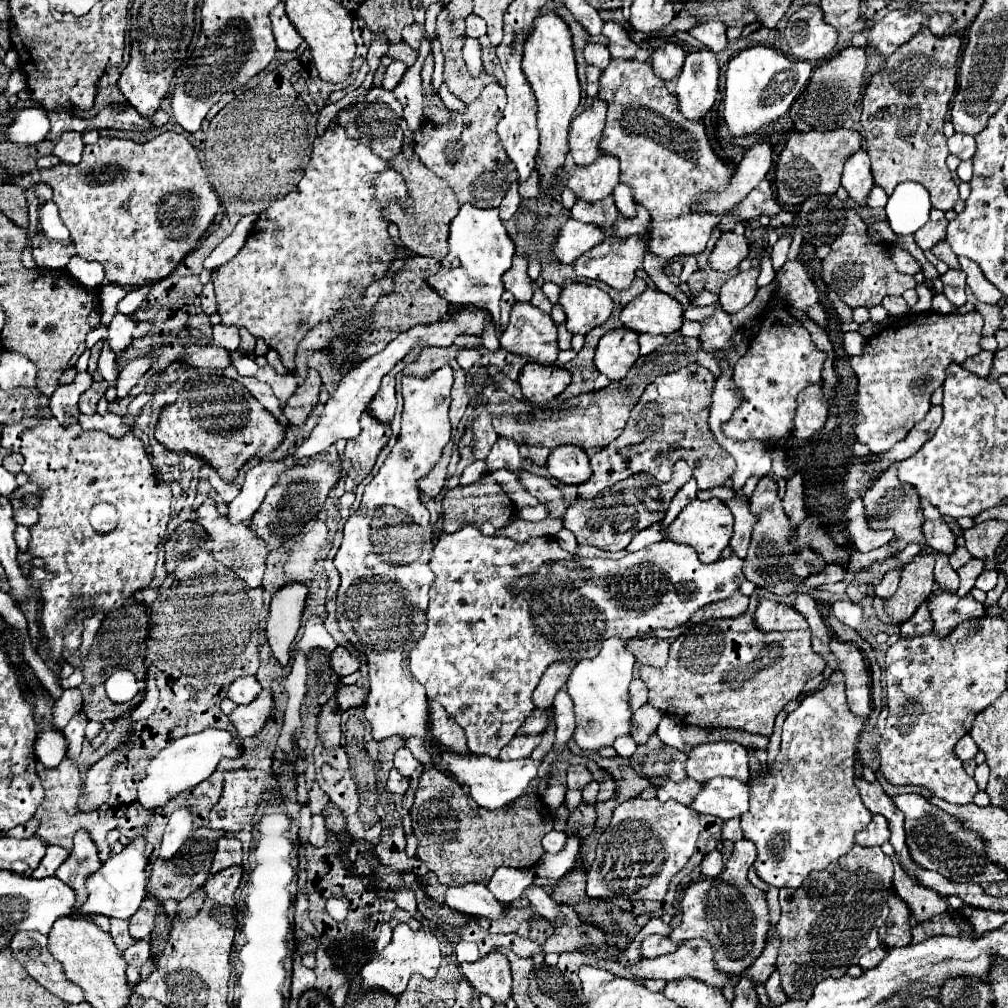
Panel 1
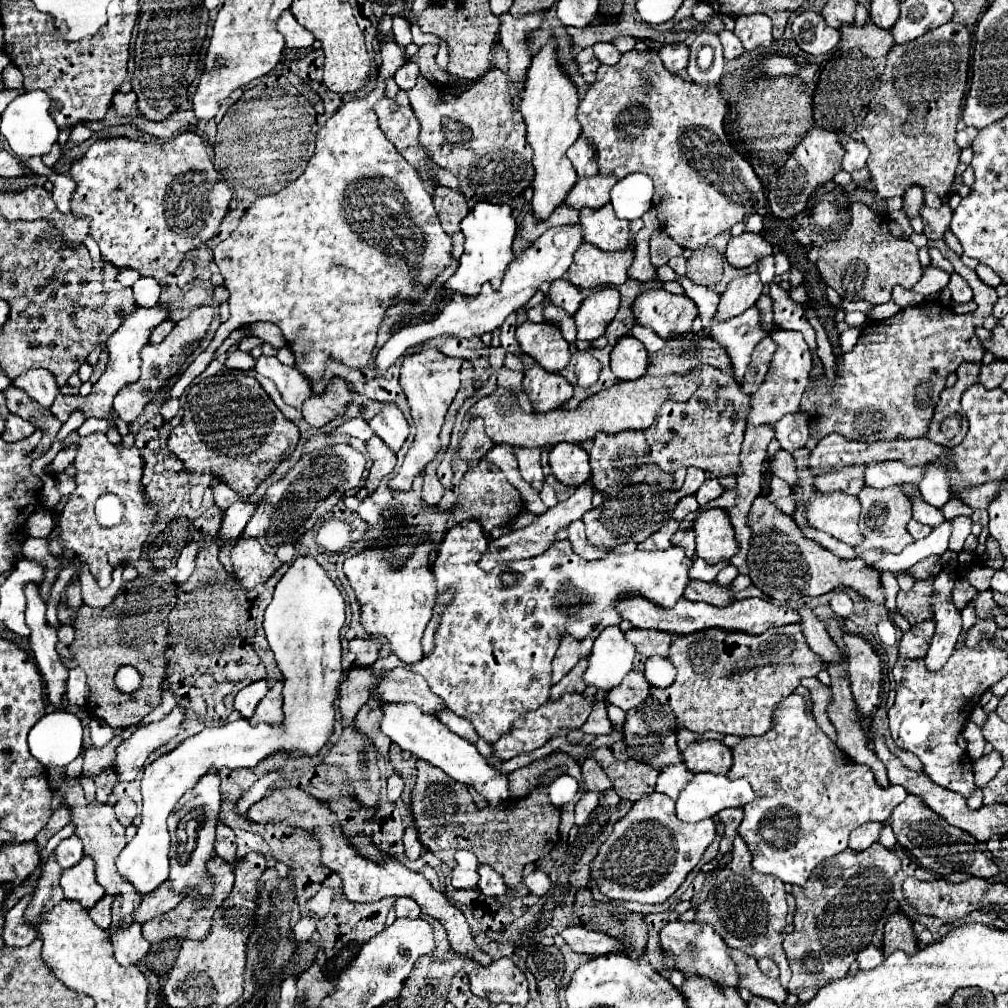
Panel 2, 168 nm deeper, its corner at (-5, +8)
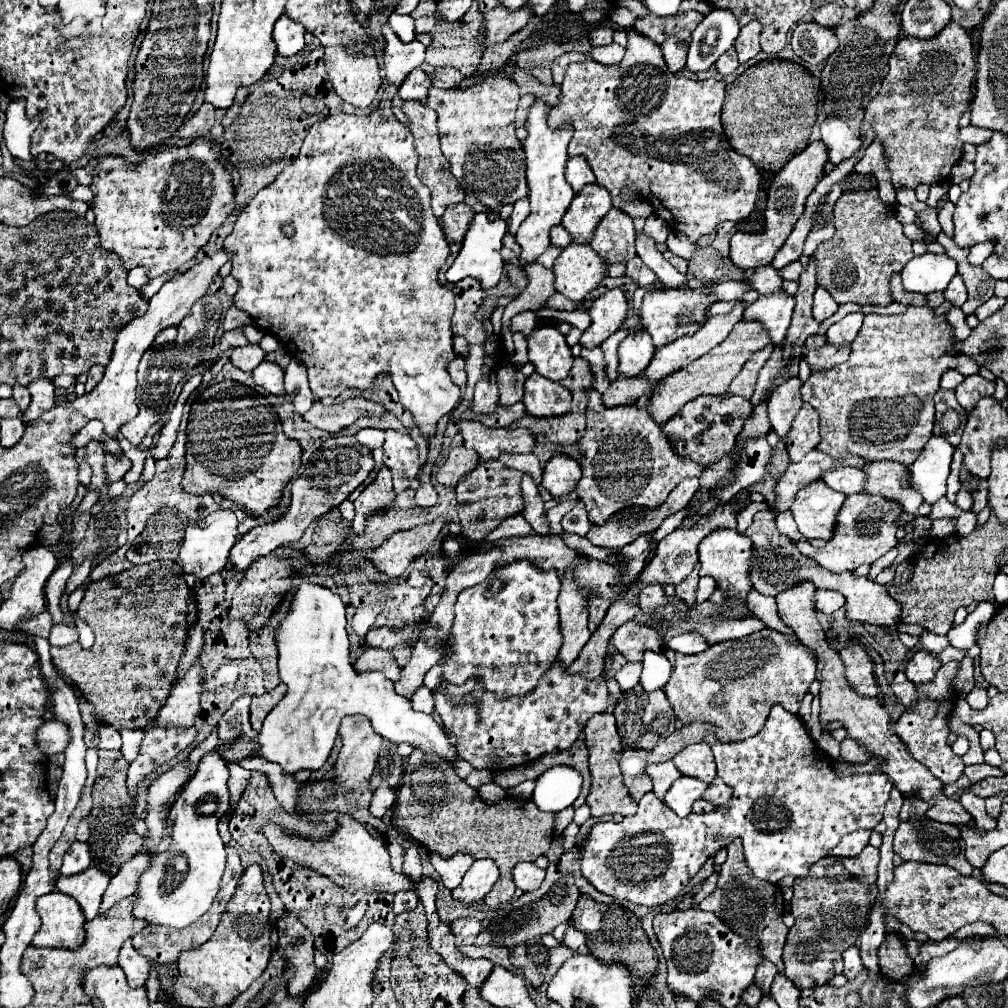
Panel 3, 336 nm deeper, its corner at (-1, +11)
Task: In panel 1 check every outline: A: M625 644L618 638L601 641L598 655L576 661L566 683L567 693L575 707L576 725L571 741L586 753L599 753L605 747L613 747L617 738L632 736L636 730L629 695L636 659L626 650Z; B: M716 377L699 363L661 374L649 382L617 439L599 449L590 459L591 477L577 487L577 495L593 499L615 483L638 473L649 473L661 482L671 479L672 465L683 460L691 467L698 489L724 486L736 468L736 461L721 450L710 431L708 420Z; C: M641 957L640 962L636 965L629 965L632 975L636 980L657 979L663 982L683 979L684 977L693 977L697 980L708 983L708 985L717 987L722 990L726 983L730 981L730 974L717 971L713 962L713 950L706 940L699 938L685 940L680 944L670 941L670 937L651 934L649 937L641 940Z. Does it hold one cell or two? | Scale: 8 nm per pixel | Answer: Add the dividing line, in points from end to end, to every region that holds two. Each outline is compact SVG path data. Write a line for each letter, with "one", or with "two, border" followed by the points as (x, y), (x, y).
A: one
B: one
C: two, border (680, 944), (672, 952), (661, 954), (654, 958), (642, 958)

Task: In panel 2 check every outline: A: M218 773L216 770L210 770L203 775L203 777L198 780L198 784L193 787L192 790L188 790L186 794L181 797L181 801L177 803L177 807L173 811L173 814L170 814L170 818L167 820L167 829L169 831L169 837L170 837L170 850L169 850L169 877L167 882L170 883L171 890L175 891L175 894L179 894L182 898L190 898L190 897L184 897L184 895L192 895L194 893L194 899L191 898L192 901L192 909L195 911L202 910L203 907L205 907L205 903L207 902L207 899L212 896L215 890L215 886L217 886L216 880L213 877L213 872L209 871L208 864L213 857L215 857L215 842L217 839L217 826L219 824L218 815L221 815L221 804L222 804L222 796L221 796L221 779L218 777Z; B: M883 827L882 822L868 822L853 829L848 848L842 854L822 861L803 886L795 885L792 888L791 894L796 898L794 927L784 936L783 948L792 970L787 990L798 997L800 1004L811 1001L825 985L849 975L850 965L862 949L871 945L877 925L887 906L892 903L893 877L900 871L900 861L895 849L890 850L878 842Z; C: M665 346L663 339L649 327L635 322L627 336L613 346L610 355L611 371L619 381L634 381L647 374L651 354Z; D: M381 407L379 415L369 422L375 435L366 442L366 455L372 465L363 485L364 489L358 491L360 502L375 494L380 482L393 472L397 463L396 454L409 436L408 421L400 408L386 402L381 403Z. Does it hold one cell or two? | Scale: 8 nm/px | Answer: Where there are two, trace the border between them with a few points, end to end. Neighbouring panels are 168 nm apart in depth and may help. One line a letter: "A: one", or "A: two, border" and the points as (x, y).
A: one
B: two, border (877, 842), (859, 851), (852, 851), (848, 848)
C: two, border (628, 335), (640, 340), (647, 347), (650, 354)
D: two, border (375, 433), (385, 444), (395, 454)

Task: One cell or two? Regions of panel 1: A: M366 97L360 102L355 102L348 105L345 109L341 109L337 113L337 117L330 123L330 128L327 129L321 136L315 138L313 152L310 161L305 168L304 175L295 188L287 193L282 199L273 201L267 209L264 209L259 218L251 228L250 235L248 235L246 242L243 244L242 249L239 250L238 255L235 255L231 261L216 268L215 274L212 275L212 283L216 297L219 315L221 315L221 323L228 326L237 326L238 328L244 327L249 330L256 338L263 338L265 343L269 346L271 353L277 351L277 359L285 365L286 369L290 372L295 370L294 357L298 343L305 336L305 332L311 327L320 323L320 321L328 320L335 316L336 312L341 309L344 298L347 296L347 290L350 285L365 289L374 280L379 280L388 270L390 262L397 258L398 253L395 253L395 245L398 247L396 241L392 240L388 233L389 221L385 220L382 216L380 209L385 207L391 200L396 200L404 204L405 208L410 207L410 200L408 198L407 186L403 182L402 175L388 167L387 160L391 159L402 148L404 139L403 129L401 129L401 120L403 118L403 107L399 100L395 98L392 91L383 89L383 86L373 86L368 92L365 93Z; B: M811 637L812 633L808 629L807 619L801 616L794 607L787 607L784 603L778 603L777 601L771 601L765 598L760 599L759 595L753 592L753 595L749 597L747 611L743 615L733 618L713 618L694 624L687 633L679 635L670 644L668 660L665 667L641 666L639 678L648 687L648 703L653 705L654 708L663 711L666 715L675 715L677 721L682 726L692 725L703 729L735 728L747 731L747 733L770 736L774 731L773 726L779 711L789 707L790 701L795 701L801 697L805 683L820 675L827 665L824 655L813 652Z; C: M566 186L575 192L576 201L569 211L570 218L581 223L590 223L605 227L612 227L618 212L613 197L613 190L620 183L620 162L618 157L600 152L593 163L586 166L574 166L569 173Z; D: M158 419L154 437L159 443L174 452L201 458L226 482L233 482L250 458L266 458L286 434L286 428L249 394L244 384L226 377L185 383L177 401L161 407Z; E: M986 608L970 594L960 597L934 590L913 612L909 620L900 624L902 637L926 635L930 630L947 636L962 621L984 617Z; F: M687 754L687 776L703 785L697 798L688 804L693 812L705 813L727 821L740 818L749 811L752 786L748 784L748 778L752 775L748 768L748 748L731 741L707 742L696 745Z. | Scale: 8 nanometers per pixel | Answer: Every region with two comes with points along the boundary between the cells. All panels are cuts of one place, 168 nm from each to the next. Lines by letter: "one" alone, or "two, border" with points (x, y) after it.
A: two, border (330, 128), (334, 125), (339, 126), (351, 138), (358, 139), (366, 144), (385, 162)
B: two, border (760, 599), (756, 604), (753, 618), (762, 629), (767, 631), (807, 629)
C: two, border (612, 194), (595, 202), (589, 202), (582, 198), (576, 199)
D: one
E: two, border (927, 599), (930, 614), (933, 629)
F: two, border (701, 783), (720, 775), (735, 777), (747, 783)

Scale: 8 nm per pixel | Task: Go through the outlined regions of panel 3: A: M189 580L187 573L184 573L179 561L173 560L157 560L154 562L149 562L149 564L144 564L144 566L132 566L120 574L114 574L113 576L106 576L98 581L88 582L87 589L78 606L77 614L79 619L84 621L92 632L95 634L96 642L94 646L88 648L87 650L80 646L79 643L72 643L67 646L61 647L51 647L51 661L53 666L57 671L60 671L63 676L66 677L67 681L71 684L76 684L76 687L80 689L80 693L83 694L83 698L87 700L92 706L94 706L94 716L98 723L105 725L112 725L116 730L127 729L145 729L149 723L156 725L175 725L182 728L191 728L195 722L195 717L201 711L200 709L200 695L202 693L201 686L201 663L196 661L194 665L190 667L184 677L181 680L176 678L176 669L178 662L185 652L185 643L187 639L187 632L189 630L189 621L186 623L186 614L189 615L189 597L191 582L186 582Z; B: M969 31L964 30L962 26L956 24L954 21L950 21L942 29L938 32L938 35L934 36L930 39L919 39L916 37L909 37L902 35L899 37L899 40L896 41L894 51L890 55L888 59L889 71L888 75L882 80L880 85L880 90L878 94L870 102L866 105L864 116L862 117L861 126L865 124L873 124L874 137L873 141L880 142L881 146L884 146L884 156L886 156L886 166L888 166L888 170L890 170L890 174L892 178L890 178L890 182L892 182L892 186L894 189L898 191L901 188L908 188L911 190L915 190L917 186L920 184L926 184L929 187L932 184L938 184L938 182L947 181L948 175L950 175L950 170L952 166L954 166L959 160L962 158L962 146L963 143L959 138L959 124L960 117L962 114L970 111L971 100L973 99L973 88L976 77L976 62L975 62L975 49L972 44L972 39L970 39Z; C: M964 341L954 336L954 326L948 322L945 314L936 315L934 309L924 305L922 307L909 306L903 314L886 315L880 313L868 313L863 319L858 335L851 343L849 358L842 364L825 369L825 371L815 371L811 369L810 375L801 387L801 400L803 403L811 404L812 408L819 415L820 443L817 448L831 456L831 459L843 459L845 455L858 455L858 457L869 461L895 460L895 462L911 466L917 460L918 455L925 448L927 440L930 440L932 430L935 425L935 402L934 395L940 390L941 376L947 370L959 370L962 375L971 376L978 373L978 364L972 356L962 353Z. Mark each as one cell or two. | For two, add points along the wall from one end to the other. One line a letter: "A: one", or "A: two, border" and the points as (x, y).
A: two, border (177, 680), (164, 701), (152, 722)
B: one
C: one

